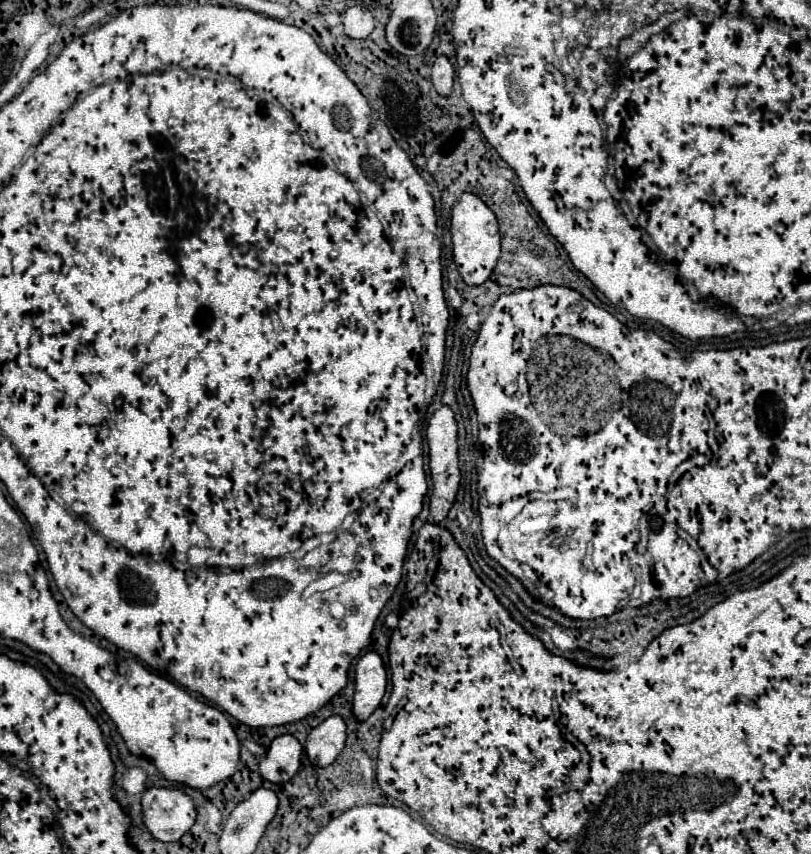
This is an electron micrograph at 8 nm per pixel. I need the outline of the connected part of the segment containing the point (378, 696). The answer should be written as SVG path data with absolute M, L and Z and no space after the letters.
M368 651L358 659L355 673L352 711L362 721L380 707L386 693L388 674L382 658L374 651Z

